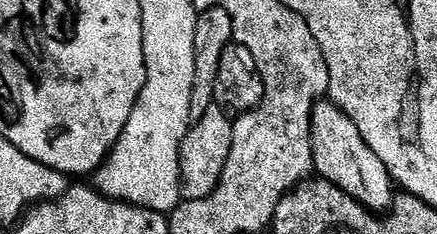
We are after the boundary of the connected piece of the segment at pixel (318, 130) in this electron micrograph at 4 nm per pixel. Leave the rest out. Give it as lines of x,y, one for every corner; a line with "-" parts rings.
320,100
314,105
310,121
312,136
312,156
314,157
314,174
321,181
336,184
348,196
352,196
360,205
371,212
389,211
395,197
396,186
390,177
388,168
368,148
360,128
354,121
329,100

